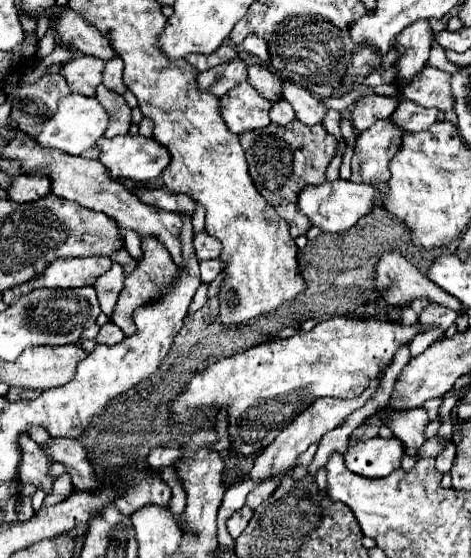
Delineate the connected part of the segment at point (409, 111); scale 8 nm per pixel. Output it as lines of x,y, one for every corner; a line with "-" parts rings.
403,99
399,103
399,107
395,109
395,113
389,117
393,121
395,127
399,127
401,131
407,133
415,133
415,131
425,131
429,129
435,121
437,121
437,109
427,109
427,107
419,107
417,103

